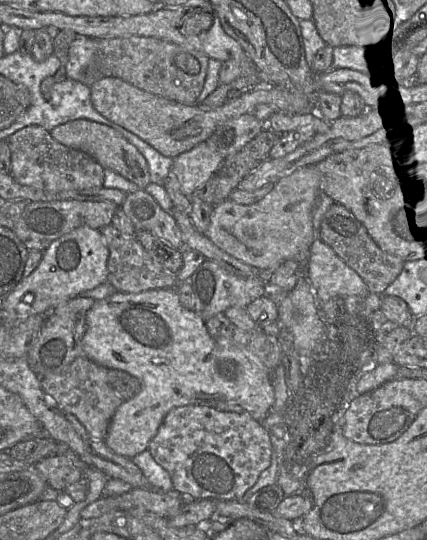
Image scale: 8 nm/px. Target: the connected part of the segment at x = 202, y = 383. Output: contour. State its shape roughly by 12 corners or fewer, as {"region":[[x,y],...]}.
{"region":[[178,291],[117,292],[83,354],[136,377],[104,441],[133,459],[176,407],[273,411],[263,363]]}

